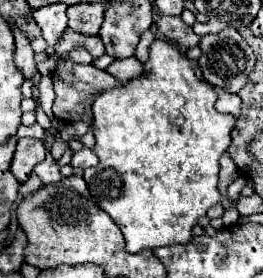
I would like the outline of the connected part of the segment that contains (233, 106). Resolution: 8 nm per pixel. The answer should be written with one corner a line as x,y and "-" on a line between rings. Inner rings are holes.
216,87
218,99
215,107
221,113
232,114
235,118
240,115
242,101
237,94
224,91
222,88

